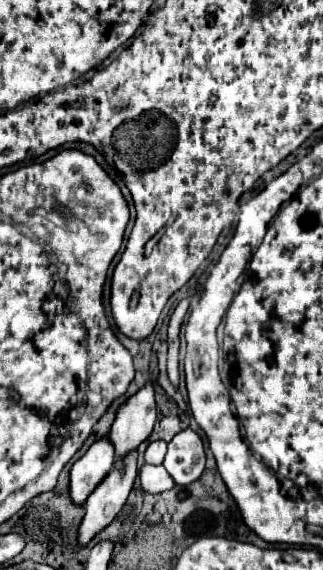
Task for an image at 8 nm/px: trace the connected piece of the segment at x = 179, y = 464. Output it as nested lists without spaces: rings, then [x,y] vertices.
[[[190,427],[176,433],[168,443],[168,453],[162,465],[172,475],[176,485],[188,485],[196,481],[206,465],[204,447],[198,433]]]

